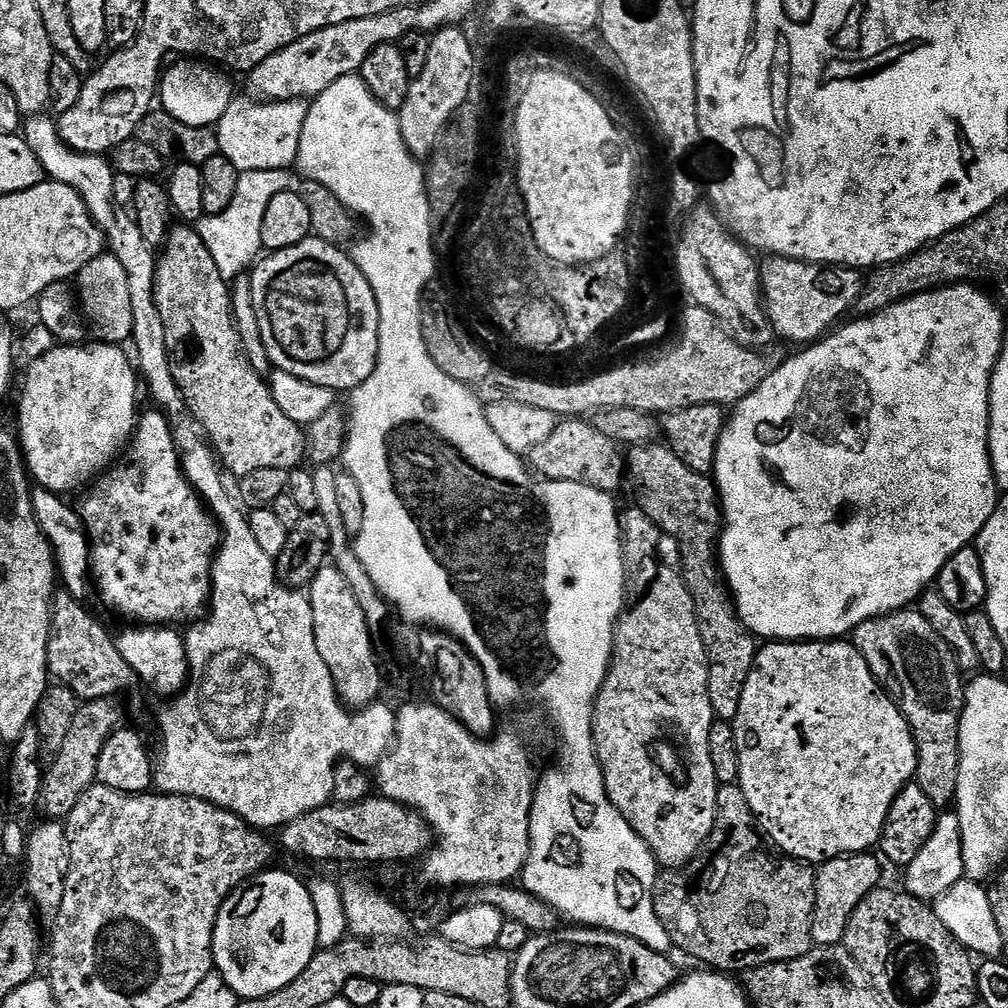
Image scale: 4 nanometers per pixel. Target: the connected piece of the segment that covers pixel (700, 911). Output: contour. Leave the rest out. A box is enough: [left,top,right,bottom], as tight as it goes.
[654,783,816,974]

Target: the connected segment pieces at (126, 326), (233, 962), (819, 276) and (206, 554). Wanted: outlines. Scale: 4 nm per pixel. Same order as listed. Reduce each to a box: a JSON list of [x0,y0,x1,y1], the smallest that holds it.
[[74,254,134,345],[214,870,318,1000],[760,255,850,346],[78,411,222,626]]

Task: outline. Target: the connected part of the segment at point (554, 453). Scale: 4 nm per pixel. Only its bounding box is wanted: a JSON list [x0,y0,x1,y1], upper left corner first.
[526,418,626,494]

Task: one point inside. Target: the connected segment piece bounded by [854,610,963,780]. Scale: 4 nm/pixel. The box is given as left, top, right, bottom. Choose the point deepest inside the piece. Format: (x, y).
(904, 652)

